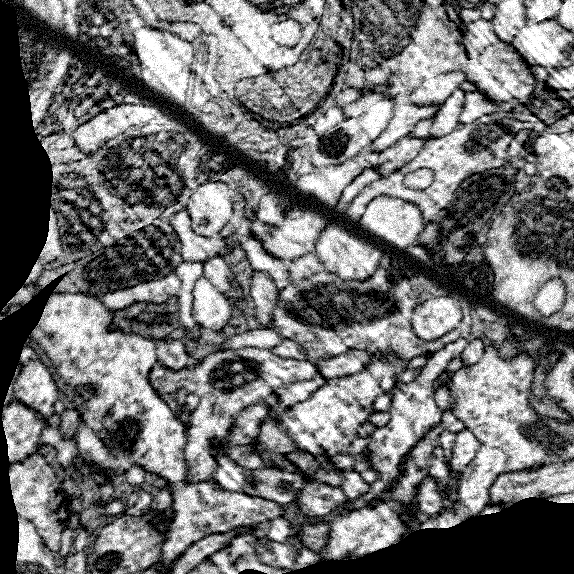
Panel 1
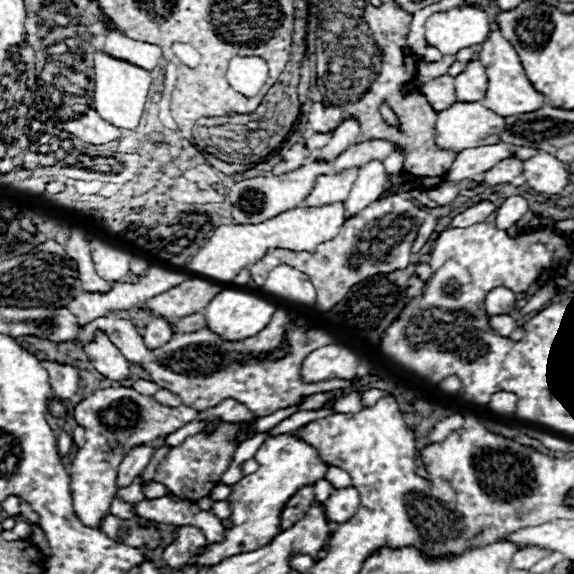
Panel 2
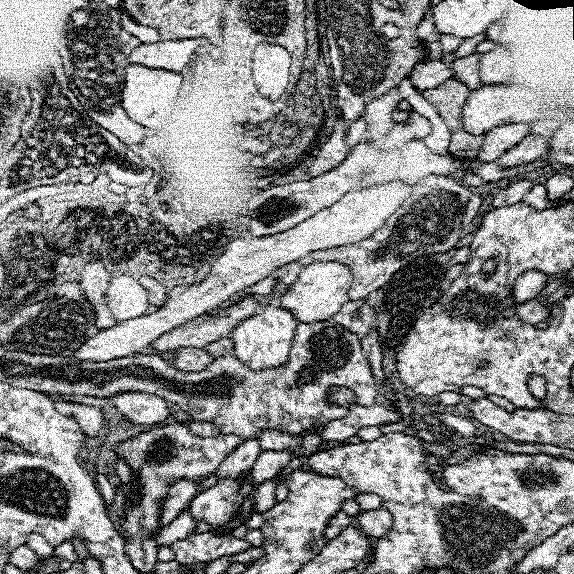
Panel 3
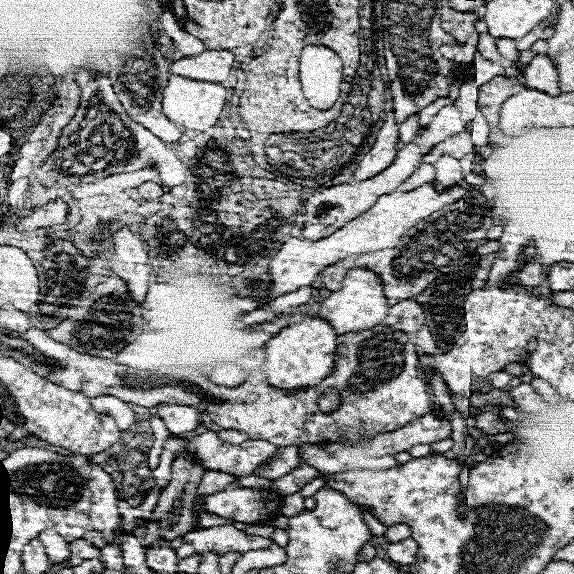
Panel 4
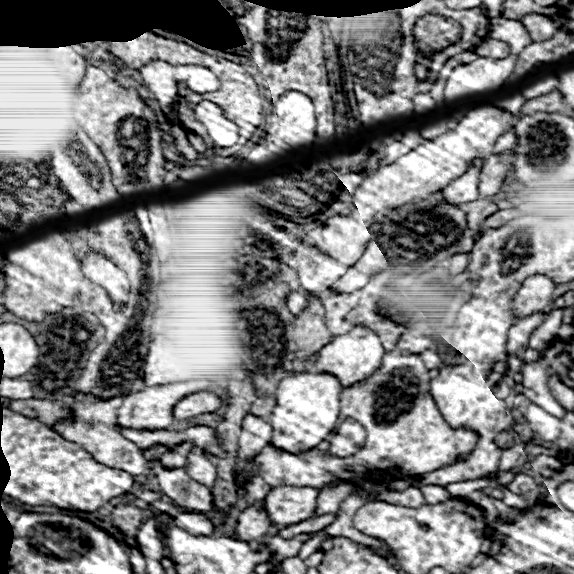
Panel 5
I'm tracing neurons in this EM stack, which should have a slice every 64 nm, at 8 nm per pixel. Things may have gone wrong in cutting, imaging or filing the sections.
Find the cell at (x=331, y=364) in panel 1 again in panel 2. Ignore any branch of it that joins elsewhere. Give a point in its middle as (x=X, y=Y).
(x=227, y=410)

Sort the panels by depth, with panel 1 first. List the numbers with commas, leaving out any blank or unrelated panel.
1, 2, 3, 4, 5

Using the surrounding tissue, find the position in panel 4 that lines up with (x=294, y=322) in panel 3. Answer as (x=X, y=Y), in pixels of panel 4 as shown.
(x=337, y=329)

